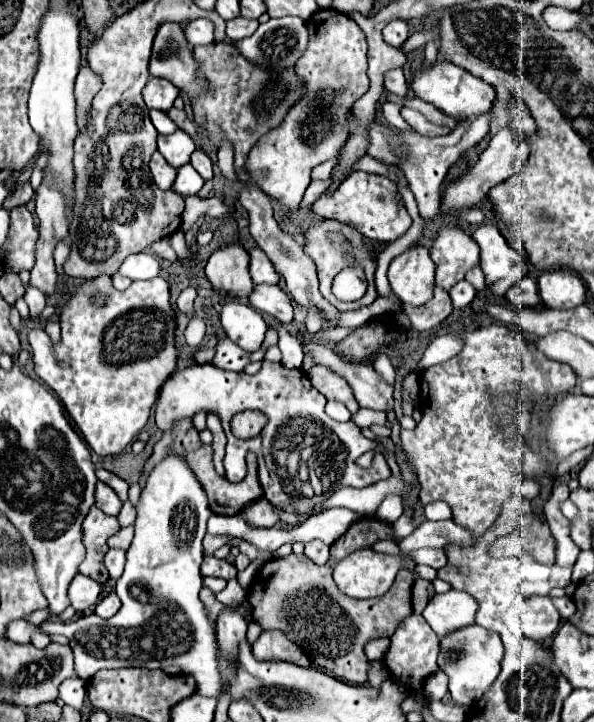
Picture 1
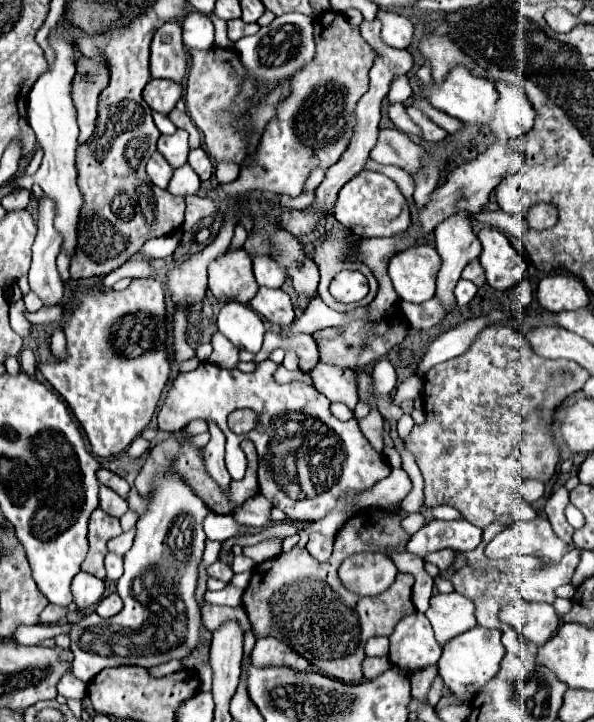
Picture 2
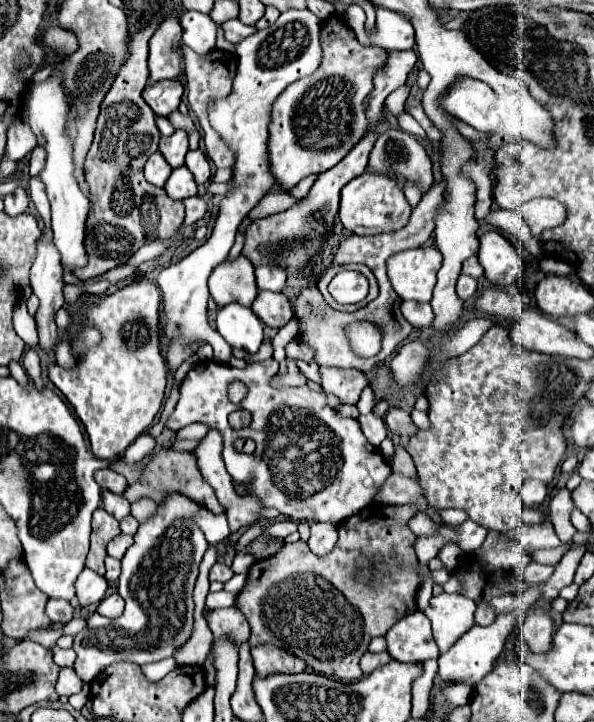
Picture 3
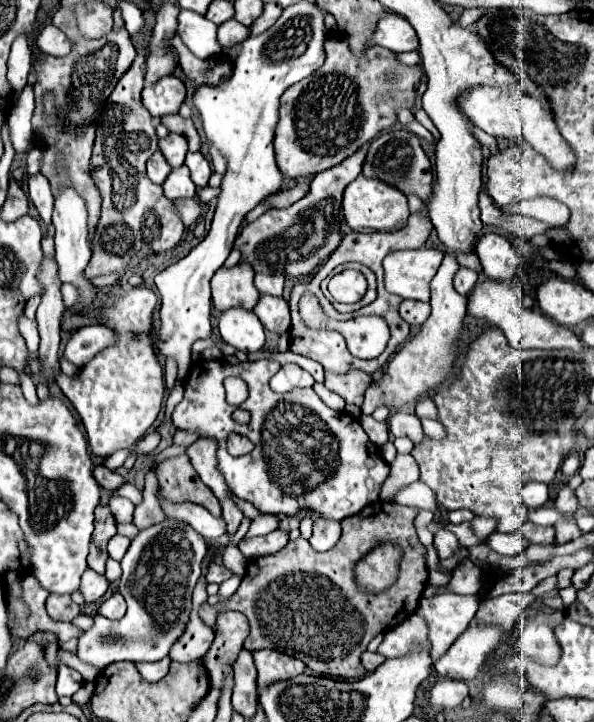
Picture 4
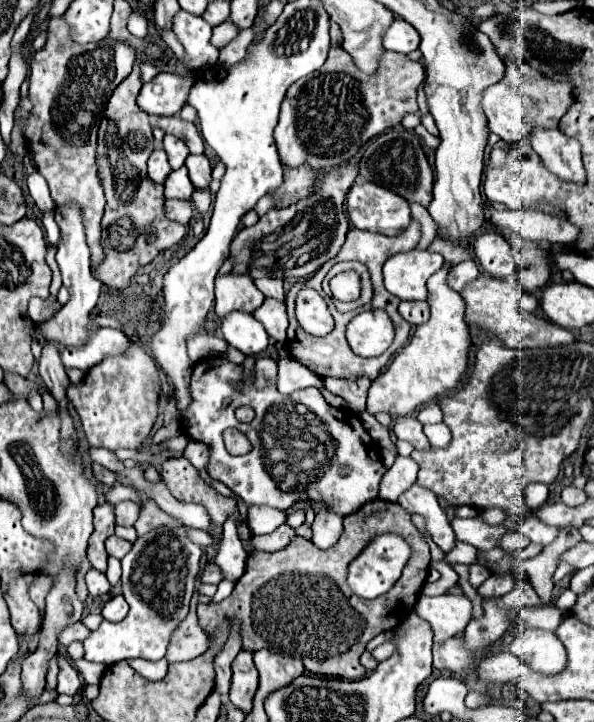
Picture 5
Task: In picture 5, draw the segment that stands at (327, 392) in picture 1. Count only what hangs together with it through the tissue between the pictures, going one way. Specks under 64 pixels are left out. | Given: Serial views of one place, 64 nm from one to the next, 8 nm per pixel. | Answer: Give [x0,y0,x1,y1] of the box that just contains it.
[324,376,370,414]

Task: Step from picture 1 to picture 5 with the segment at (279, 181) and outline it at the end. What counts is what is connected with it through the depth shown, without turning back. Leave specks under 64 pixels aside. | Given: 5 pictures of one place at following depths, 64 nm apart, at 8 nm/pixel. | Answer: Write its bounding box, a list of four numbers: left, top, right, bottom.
[274,48,426,170]

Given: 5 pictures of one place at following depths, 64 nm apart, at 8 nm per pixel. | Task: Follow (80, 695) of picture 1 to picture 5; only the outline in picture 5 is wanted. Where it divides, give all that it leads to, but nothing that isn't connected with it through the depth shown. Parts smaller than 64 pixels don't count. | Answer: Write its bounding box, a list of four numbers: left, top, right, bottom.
[58,654,82,696]

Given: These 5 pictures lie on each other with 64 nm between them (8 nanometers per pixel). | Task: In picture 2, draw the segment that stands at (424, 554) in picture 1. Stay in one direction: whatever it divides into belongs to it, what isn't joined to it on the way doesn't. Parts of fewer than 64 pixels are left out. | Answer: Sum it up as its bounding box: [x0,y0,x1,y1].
[424,548,455,571]

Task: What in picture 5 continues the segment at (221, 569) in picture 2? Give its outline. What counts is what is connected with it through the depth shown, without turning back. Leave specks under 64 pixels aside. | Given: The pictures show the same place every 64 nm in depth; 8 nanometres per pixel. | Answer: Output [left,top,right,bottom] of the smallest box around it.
[198,562,222,584]

